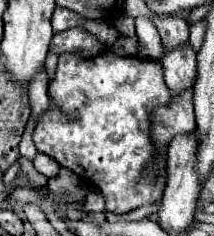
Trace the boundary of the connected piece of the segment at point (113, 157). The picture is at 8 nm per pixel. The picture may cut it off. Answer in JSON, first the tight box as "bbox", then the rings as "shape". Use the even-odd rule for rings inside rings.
{"bbox":[33,52,167,212],"shape":[[[105,52],[101,56],[95,58],[77,58],[73,54],[63,54],[59,56],[59,64],[57,64],[57,74],[53,78],[53,82],[49,84],[49,96],[51,96],[51,104],[57,106],[57,110],[47,110],[45,116],[41,118],[41,122],[35,128],[33,140],[39,152],[49,154],[51,158],[55,158],[61,166],[73,170],[77,176],[91,180],[105,196],[107,202],[107,210],[109,212],[119,212],[119,210],[135,210],[143,204],[151,204],[151,202],[159,202],[159,190],[163,190],[163,178],[159,178],[159,182],[155,182],[155,186],[131,186],[131,182],[135,182],[135,174],[139,174],[139,170],[143,170],[143,162],[147,162],[147,154],[151,154],[151,142],[147,142],[147,114],[151,114],[151,106],[155,106],[155,102],[163,102],[163,98],[167,98],[167,84],[163,80],[163,70],[159,70],[159,62],[149,62],[149,60],[139,60],[139,58],[121,58],[115,56],[111,52]]]}

